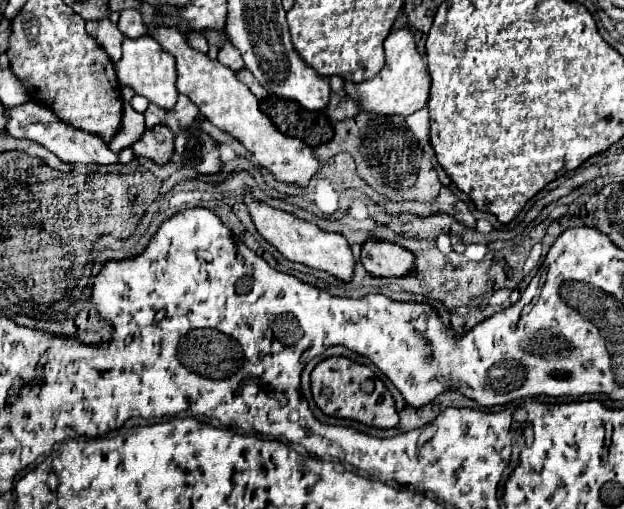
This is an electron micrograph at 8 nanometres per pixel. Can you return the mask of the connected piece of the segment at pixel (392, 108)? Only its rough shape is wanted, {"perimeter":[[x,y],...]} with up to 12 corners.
{"perimeter":[[411,28],[385,40],[383,70],[345,82],[365,112],[425,108],[431,76]]}

